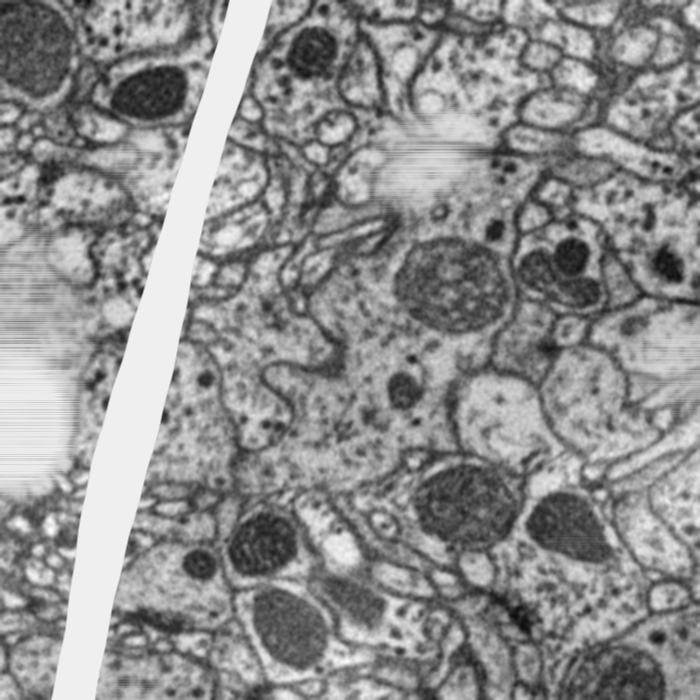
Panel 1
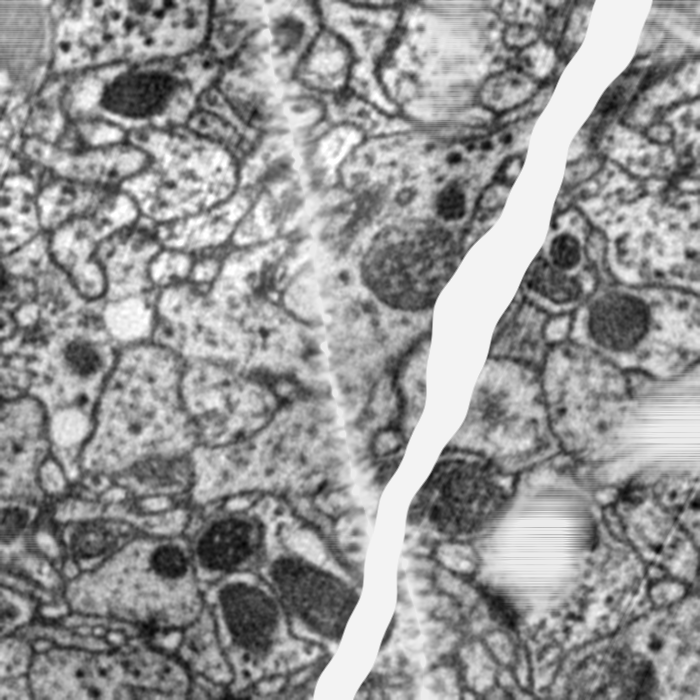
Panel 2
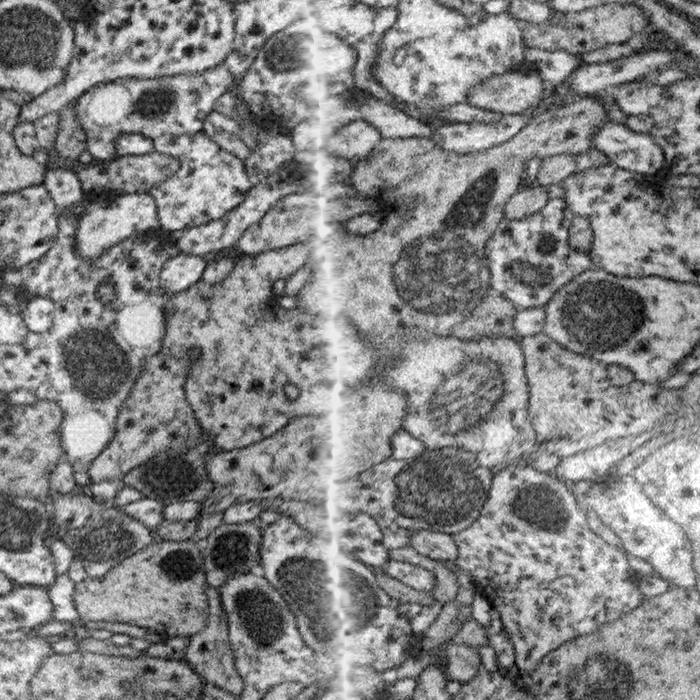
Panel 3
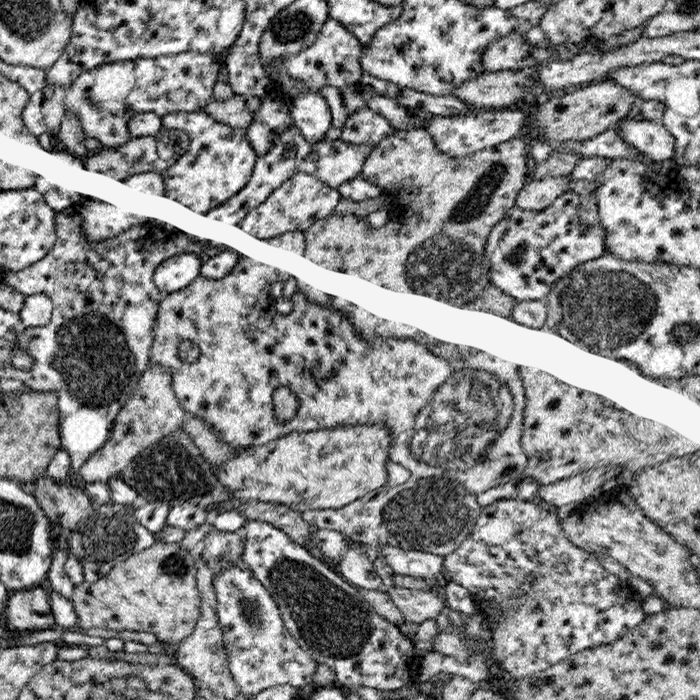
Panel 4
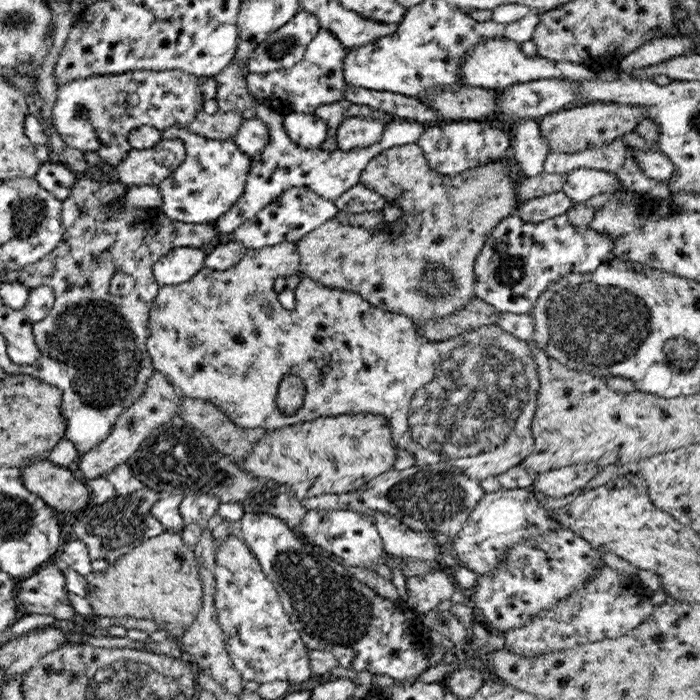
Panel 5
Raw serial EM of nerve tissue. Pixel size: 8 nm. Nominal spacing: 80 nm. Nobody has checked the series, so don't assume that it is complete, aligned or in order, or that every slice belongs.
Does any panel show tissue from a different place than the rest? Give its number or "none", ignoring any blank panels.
none

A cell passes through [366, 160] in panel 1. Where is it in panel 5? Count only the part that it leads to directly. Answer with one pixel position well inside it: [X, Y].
[357, 133]

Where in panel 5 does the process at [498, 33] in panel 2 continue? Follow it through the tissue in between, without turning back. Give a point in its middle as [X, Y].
[429, 42]

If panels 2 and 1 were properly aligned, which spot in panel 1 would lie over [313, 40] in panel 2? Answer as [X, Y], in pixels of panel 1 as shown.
[344, 55]

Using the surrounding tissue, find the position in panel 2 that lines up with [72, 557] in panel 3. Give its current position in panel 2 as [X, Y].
[64, 552]

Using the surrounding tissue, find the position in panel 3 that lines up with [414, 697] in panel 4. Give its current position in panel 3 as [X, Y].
[420, 675]

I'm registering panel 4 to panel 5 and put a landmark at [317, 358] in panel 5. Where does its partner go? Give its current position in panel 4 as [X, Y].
[311, 372]

